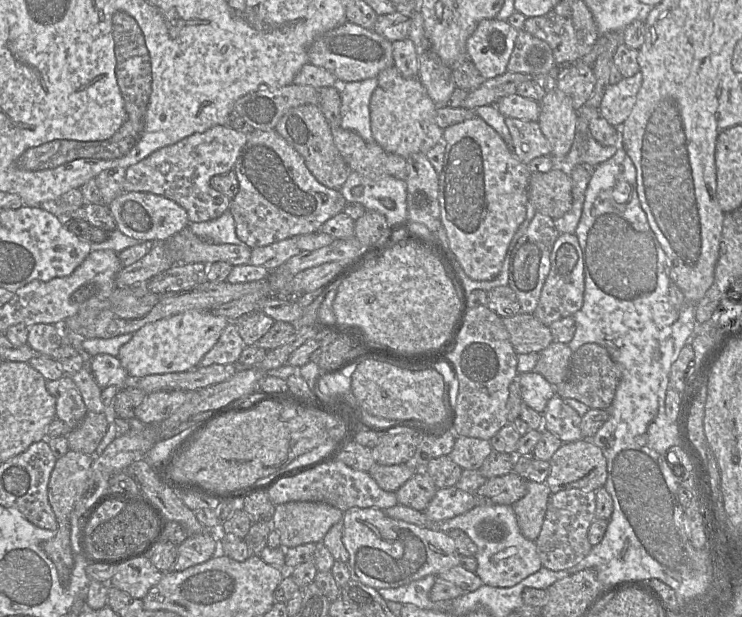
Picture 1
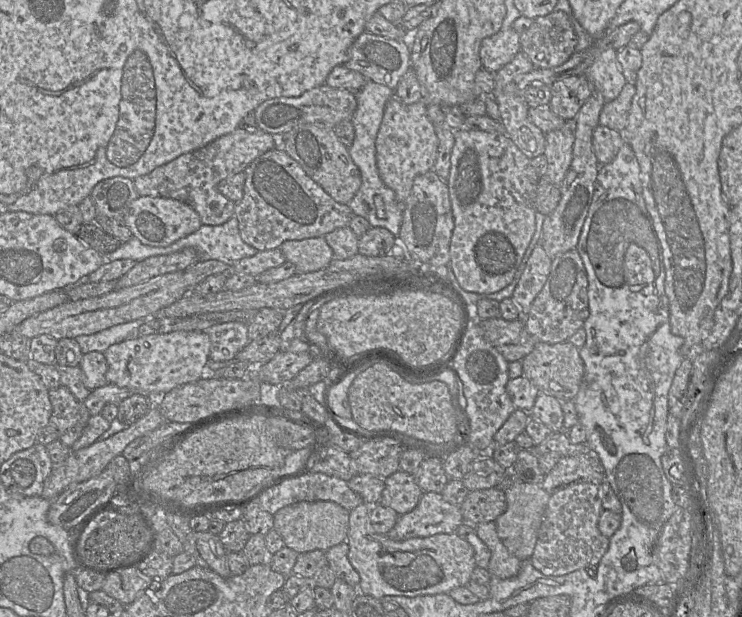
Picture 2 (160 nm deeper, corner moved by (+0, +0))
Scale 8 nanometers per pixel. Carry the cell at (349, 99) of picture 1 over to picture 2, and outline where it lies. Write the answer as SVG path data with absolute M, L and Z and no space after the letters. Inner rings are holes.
M368 81L356 95L357 108L353 114L351 122L355 130L355 138L353 144L348 148L349 154L353 162L357 165L361 173L361 186L355 196L349 203L349 207L352 209L355 215L366 218L371 227L383 227L389 230L394 236L398 237L400 234L403 212L405 204L401 204L392 189L387 187L380 178L377 163L376 163L376 137L379 131L384 110L387 102L395 94L395 90L392 90L386 85L376 83L374 81ZM380 195L384 202L384 211L386 213L385 218L379 218L377 216L377 209L374 203L374 197Z

